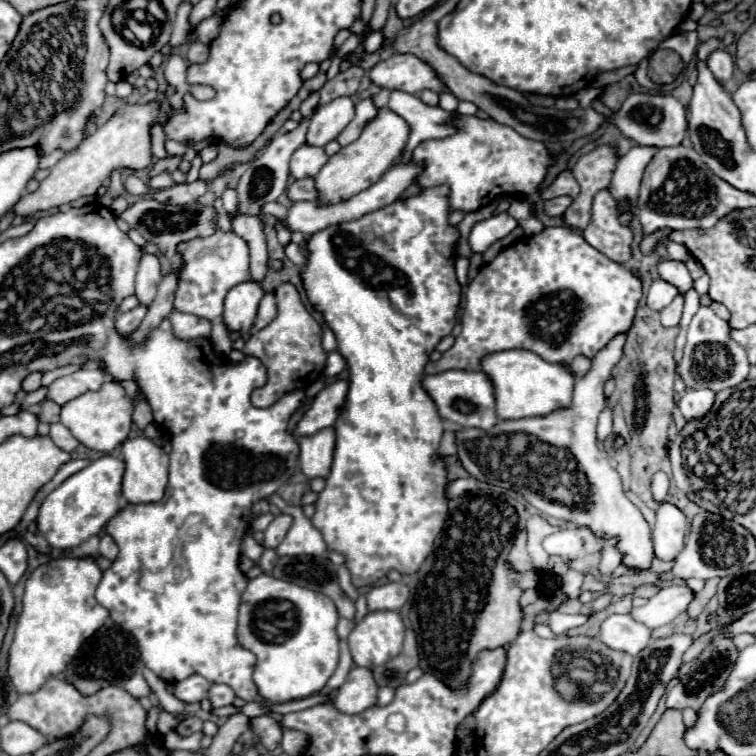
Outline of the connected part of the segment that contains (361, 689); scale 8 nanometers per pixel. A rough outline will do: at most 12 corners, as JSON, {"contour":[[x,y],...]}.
{"contour":[[352,667],[334,705],[342,713],[362,713],[376,705],[372,671]]}

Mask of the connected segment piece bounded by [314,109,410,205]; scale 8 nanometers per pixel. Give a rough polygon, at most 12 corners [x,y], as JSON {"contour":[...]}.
{"contour":[[390,109],[314,177],[320,205],[348,201],[400,157],[410,129]]}

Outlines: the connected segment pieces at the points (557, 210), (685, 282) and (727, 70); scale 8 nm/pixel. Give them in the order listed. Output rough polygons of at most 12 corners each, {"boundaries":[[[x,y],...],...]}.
{"boundaries":[[[568,195],[544,203],[544,211],[556,217],[570,207]],[[664,259],[658,273],[664,281],[676,285],[680,293],[692,287],[686,263]],[[722,49],[708,57],[706,65],[718,81],[732,77],[734,61]]]}

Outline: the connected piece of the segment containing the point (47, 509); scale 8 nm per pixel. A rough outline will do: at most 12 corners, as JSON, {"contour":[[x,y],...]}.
{"contour":[[124,461],[68,477],[40,505],[38,531],[74,549],[120,511]]}

